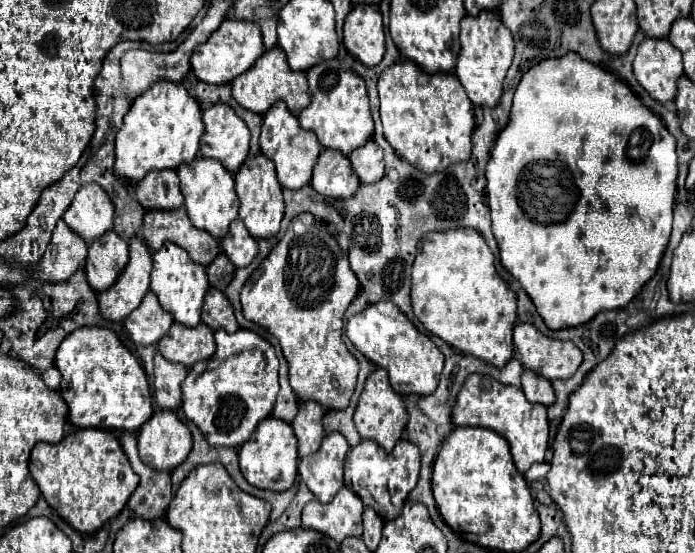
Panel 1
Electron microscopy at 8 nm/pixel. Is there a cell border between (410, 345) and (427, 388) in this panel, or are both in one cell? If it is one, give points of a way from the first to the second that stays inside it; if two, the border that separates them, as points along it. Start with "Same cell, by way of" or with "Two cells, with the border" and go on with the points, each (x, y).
Same cell, by way of (425, 365)

